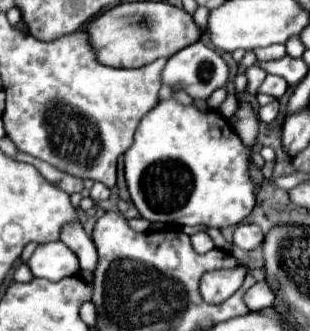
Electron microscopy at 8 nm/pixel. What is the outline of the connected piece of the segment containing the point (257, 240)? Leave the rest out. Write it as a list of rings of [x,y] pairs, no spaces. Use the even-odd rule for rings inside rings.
[[[240,224],[234,232],[234,244],[246,252],[252,252],[258,248],[264,240],[264,232],[256,224]]]

